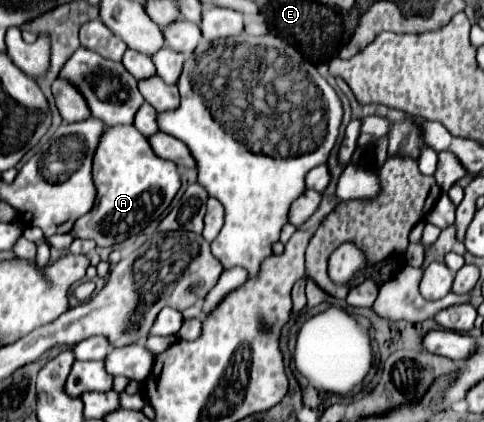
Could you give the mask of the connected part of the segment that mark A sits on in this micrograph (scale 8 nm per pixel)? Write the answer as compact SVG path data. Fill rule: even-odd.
M108 126L104 130L92 158L92 178L96 184L96 206L74 222L70 234L72 238L90 238L96 242L96 246L114 246L124 242L128 236L140 234L150 222L158 220L164 214L180 188L180 174L176 164L158 158L152 152L148 140L140 136L140 132L136 132L136 128L132 126Z

